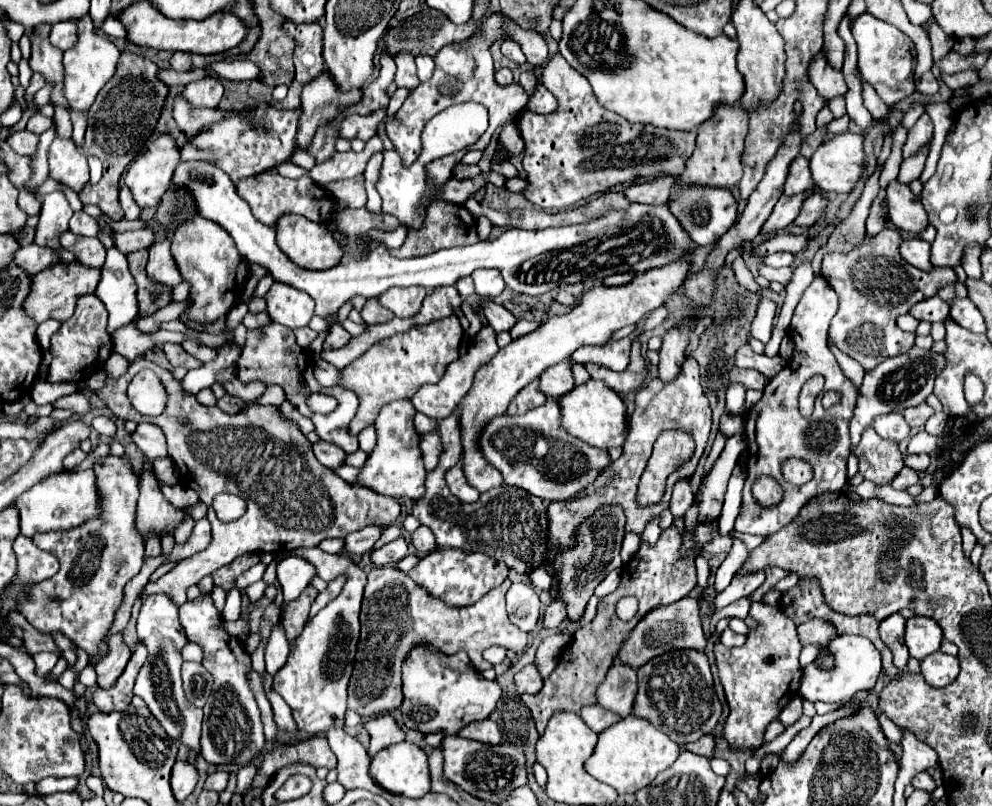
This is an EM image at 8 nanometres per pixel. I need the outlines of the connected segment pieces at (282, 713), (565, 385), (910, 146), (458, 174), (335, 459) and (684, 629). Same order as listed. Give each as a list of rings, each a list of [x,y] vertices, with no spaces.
[[[270,690],[266,696],[268,696],[268,702],[272,704],[274,720],[276,720],[278,728],[282,728],[282,730],[290,730],[290,732],[296,730],[298,726],[296,726],[296,722],[294,722],[294,718],[292,718],[292,712],[290,712],[288,704],[282,700],[282,696],[280,696],[278,692],[274,692],[274,690]]]
[[[566,362],[550,366],[540,376],[540,390],[552,398],[560,398],[562,394],[568,394],[570,388],[574,388],[574,386],[576,386],[574,376],[572,376],[570,364],[566,366]]]
[[[922,114],[918,122],[908,130],[906,142],[902,147],[903,159],[914,156],[922,146],[928,146],[930,140],[932,140],[932,120],[928,114]]]
[[[459,163],[453,170],[453,175],[458,180],[474,177],[481,173],[478,165],[466,165]]]
[[[318,440],[316,444],[312,444],[312,450],[314,450],[314,456],[318,458],[318,462],[322,462],[322,466],[326,466],[326,468],[338,468],[346,458],[346,454],[338,446],[334,446],[326,440]]]
[[[682,598],[670,606],[660,606],[656,610],[652,610],[650,614],[646,614],[636,628],[632,630],[632,634],[628,636],[628,640],[622,644],[618,658],[624,664],[630,664],[632,668],[640,668],[642,664],[646,664],[648,660],[652,660],[654,656],[660,656],[668,650],[680,650],[680,648],[694,648],[694,650],[704,650],[706,648],[706,638],[700,626],[700,608],[698,608],[698,598]]]

